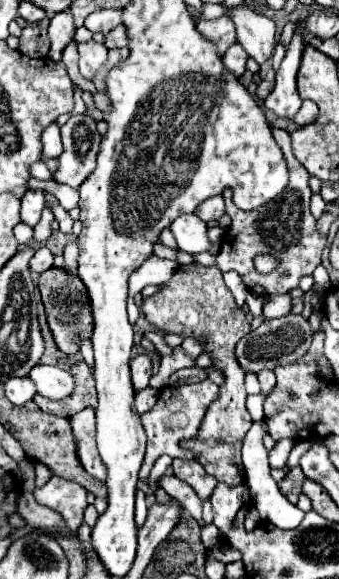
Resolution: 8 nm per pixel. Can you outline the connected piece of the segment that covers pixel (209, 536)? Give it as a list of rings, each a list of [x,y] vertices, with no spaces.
[[[204,525],[202,527],[202,543],[206,549],[212,549],[220,539],[218,539],[218,529],[214,525]]]

